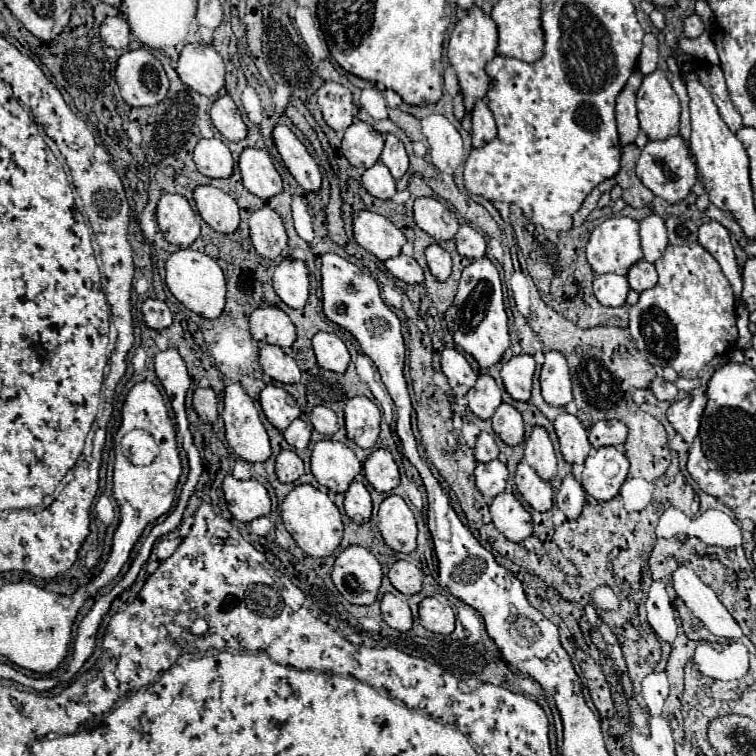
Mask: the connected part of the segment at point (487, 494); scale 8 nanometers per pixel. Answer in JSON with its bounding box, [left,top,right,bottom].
[475,459,509,499]

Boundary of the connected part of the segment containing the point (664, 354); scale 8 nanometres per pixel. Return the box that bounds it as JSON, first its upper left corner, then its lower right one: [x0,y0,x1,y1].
[629,243,737,379]

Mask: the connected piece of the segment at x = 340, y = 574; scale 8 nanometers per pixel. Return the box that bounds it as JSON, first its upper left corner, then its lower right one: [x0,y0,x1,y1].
[331,545,383,605]

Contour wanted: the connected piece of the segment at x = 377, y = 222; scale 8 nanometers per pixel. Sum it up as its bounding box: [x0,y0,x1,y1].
[353,211,407,261]

